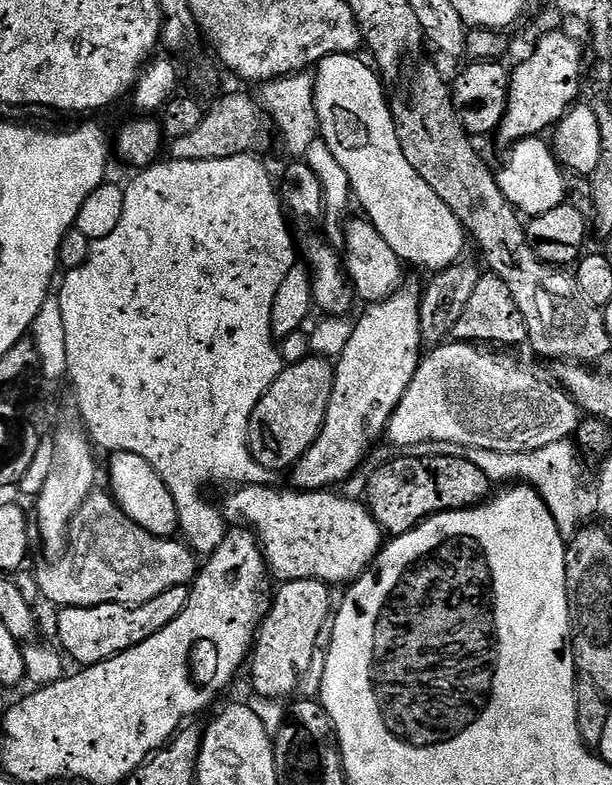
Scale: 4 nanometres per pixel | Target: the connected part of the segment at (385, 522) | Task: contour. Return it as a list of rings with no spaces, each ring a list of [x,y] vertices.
[[[400,454],[397,460],[392,460],[389,464],[384,464],[372,477],[368,480],[368,497],[366,497],[366,503],[368,506],[368,511],[371,512],[374,519],[380,523],[381,529],[389,537],[401,536],[406,534],[410,530],[414,530],[418,525],[421,524],[423,520],[427,520],[429,516],[436,516],[440,512],[452,512],[456,508],[466,508],[469,506],[479,505],[481,502],[487,501],[489,499],[490,493],[493,491],[494,485],[491,480],[486,478],[486,474],[482,474],[482,470],[478,470],[478,466],[474,466],[474,462],[468,460],[467,455],[456,454],[460,456],[412,456],[416,454]]]

